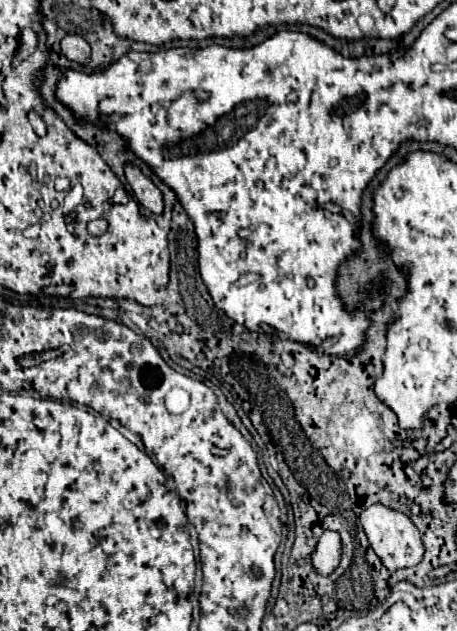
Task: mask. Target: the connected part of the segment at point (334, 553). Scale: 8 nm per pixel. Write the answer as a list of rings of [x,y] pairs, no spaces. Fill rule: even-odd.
[[[326,530],[312,554],[312,564],[320,574],[330,574],[340,560],[340,536],[338,532]]]

